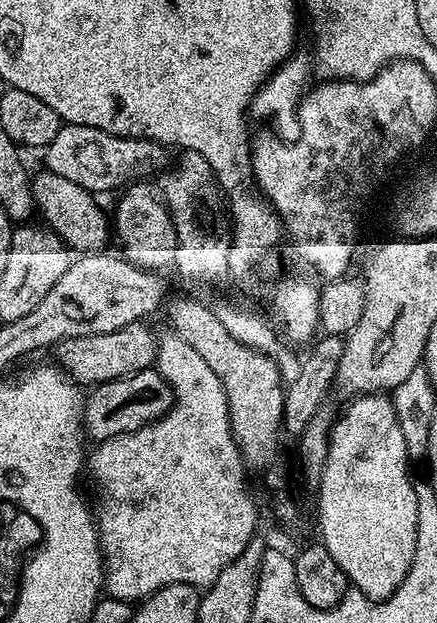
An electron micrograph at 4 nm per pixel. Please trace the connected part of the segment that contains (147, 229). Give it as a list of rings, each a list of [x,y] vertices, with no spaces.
[[[148,182],[127,185],[119,193],[120,201],[114,212],[114,232],[120,235],[124,243],[122,256],[128,262],[145,270],[161,270],[173,263],[176,258],[176,224],[168,212],[159,191]]]

